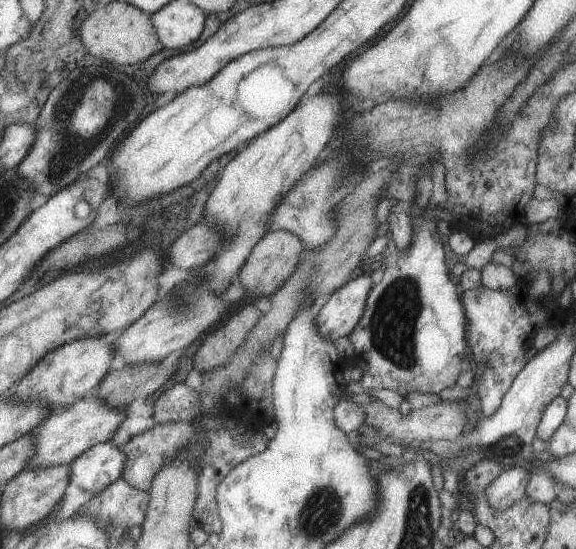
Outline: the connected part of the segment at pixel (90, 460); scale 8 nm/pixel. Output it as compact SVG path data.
M111 441L95 445L71 463L71 483L96 496L123 477L126 458Z

